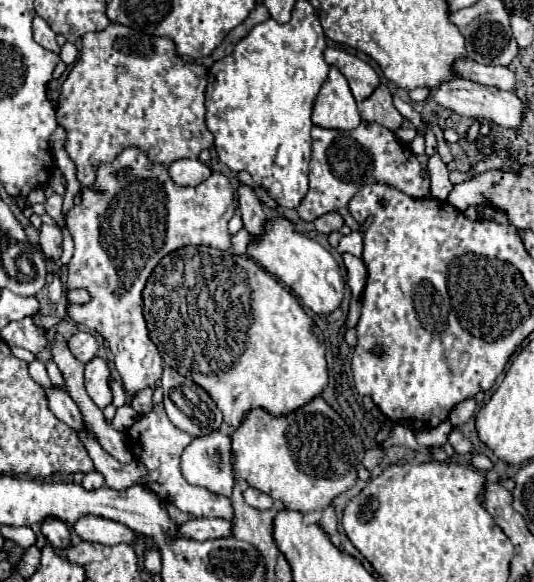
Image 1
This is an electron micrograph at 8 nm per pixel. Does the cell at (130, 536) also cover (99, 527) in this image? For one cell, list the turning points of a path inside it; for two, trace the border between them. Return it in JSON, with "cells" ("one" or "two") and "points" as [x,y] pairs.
{"cells":"one","points":[[113,530]]}

